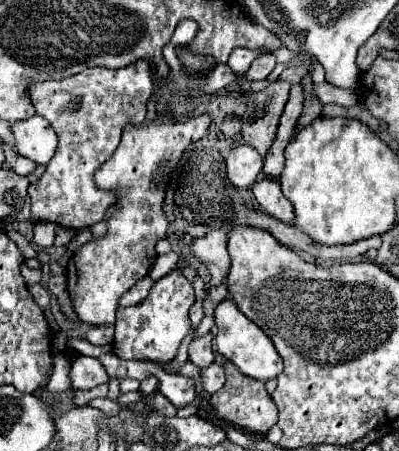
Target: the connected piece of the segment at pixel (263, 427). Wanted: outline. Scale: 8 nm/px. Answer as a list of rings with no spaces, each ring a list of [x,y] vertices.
[[[224,361],[224,373],[226,373],[224,387],[220,391],[216,391],[214,395],[210,395],[210,405],[216,411],[216,415],[232,427],[248,429],[254,435],[266,435],[278,421],[278,409],[276,409],[272,397],[268,395],[264,383],[242,375],[238,371],[238,367],[230,361]]]

